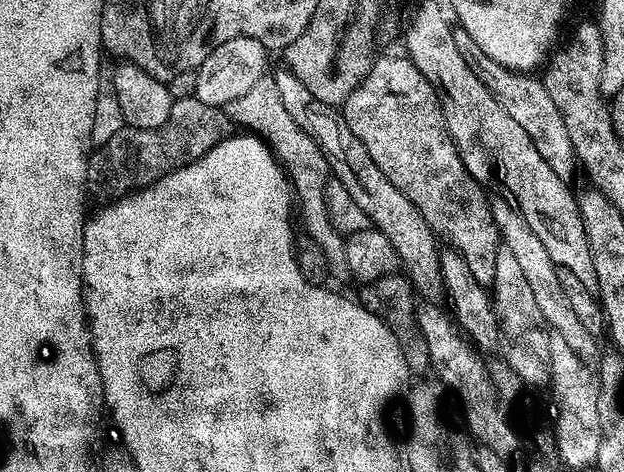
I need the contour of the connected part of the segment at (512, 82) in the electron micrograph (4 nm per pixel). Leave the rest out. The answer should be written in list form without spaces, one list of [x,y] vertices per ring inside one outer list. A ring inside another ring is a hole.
[[[453,28],[452,34],[454,47],[462,51],[462,55],[468,60],[480,82],[494,95],[494,99],[503,107],[506,115],[510,115],[510,119],[515,119],[526,130],[526,135],[530,135],[534,147],[538,147],[538,155],[542,155],[542,159],[550,163],[550,167],[559,177],[571,182],[576,169],[578,173],[574,143],[570,143],[566,123],[562,123],[562,111],[556,106],[554,99],[550,99],[550,91],[546,91],[543,80],[524,71],[502,67],[494,59],[490,59],[490,55],[486,55],[486,51],[482,51],[482,47],[478,47],[478,43],[474,43],[474,39],[470,39],[470,35],[466,35],[464,29]]]

